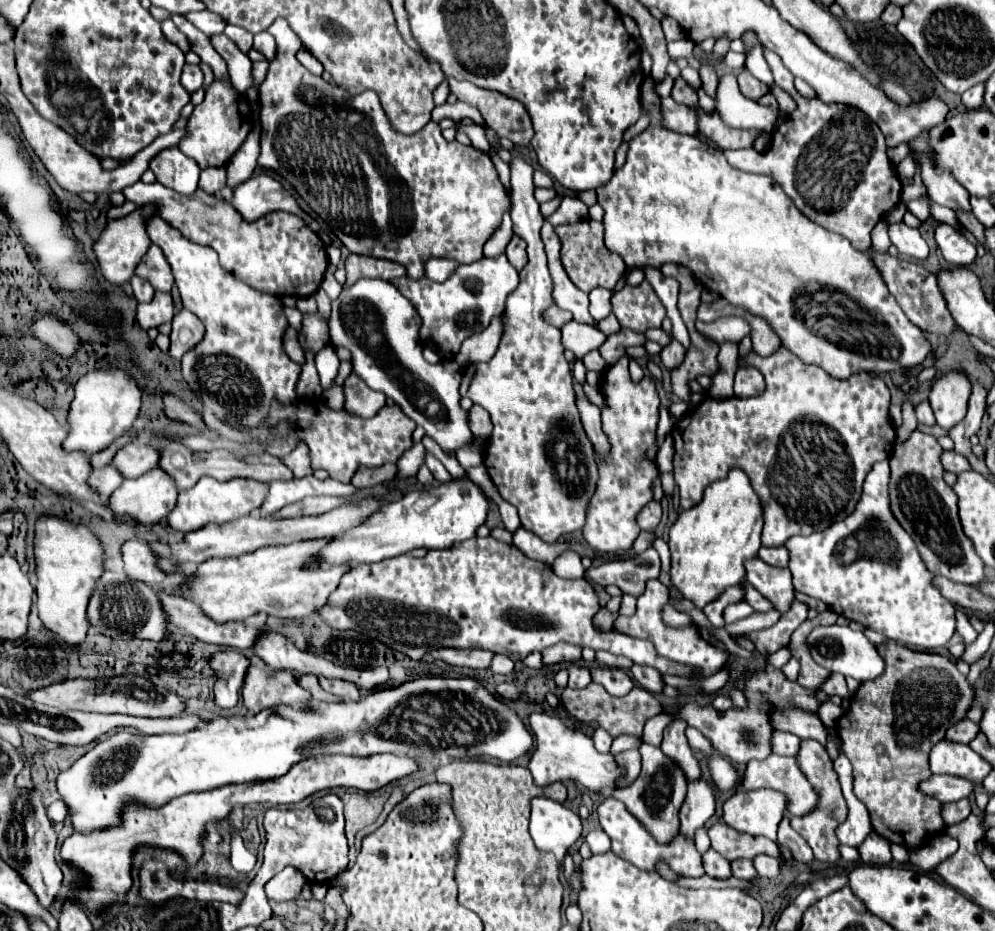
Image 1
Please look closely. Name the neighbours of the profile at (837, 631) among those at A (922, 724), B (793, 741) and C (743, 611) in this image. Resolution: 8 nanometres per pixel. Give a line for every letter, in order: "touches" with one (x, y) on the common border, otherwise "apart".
A: touches (884, 665)
B: apart
C: apart

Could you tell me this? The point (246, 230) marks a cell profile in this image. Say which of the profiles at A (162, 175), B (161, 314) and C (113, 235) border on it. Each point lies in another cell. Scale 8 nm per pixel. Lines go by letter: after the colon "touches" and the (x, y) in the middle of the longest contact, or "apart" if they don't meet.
A: touches (175, 189)
B: apart
C: touches (152, 204)

